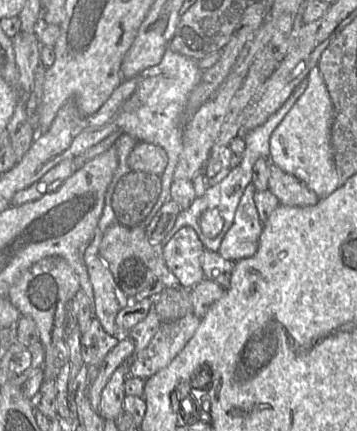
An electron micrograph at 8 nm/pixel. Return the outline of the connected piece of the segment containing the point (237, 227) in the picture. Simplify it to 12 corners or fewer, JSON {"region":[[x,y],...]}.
{"region":[[246,187],[218,253],[226,260],[250,258],[263,224]]}

